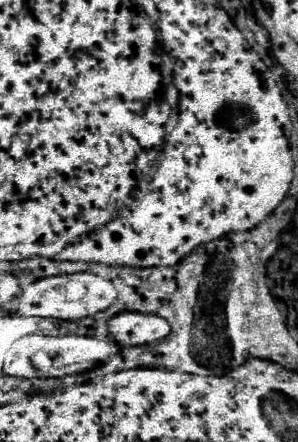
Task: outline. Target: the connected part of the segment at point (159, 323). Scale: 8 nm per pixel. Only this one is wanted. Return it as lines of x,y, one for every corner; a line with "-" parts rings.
123,312
113,322
113,332
125,346
137,346
147,342
159,342
171,334
171,324
155,314

